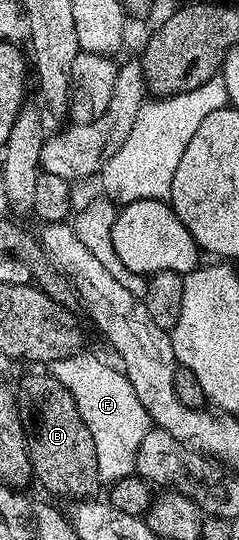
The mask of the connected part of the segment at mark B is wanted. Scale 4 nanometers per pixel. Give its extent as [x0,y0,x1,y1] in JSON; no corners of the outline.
[16,373,100,500]

